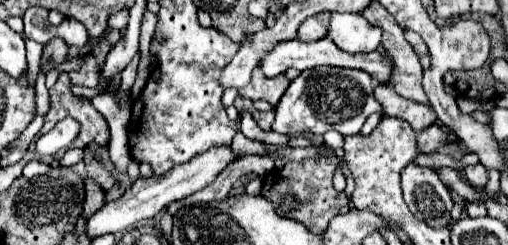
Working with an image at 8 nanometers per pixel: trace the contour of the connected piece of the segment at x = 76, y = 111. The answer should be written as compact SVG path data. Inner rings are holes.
M62 72L58 76L58 82L50 92L50 102L52 102L52 108L46 114L44 126L38 132L38 136L52 130L64 116L72 116L80 124L80 134L74 140L74 148L86 148L92 142L100 146L108 144L110 132L108 132L106 118L90 104L88 98L72 94L72 82L68 72Z

